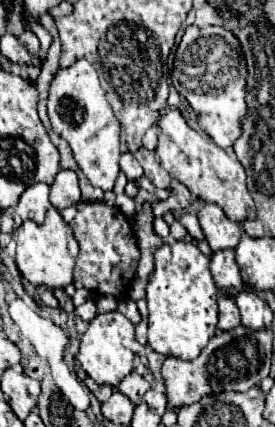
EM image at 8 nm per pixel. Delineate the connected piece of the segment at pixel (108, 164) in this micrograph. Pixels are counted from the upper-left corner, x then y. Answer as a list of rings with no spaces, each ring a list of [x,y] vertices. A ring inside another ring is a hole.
[[[77,60],[71,68],[57,72],[49,88],[47,110],[53,130],[69,142],[75,162],[89,182],[97,188],[113,190],[119,176],[119,120],[113,116],[99,76],[87,60]]]

